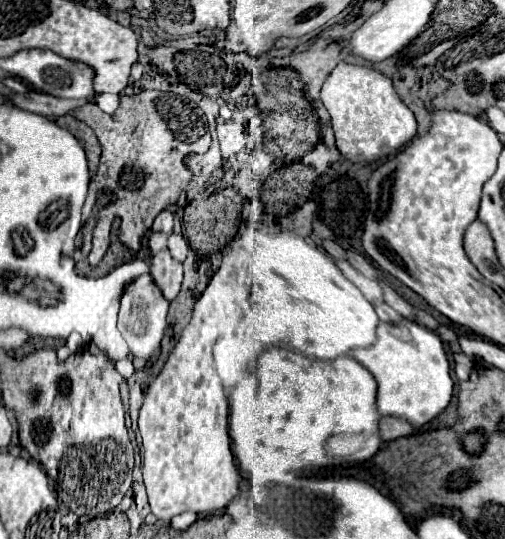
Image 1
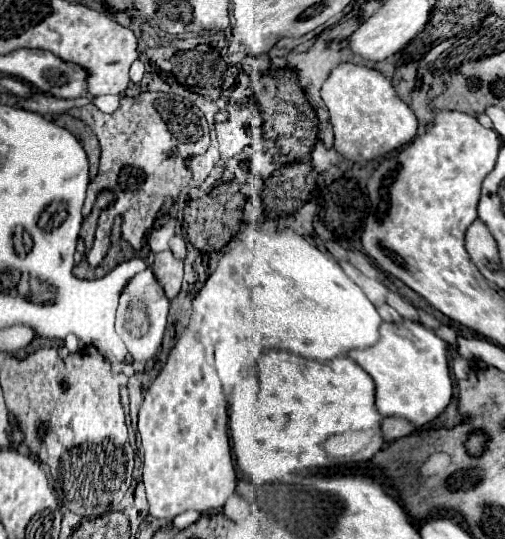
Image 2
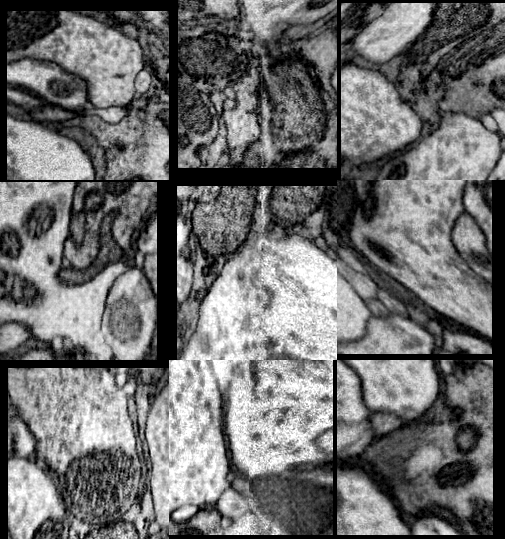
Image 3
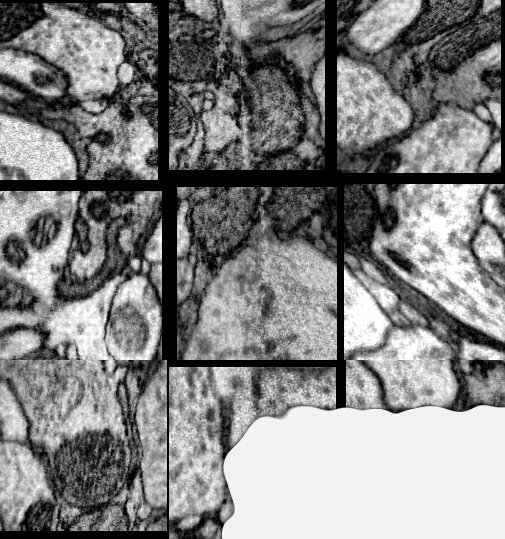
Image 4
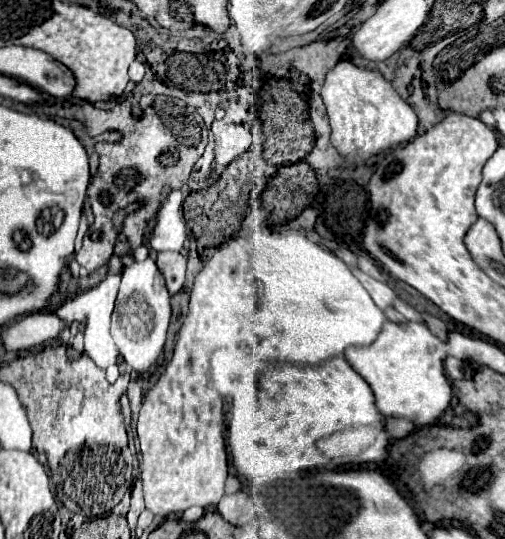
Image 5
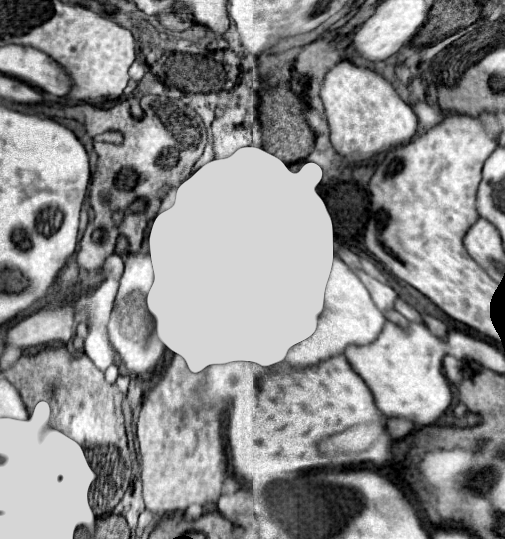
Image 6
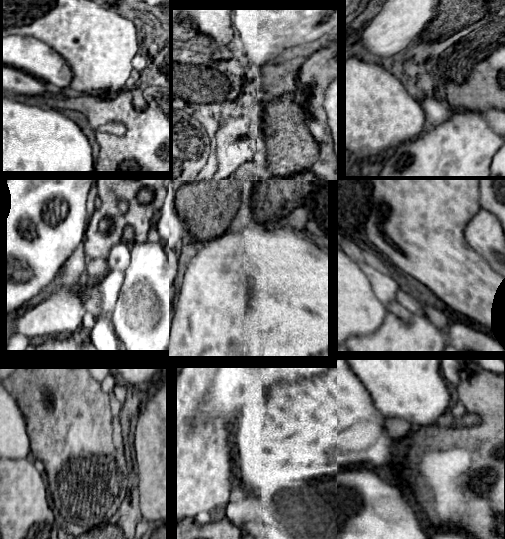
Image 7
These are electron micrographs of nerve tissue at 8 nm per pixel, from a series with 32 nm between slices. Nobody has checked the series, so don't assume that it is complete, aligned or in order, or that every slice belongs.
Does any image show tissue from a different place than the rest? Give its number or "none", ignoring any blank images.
none

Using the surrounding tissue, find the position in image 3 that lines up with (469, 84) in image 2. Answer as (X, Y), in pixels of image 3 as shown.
(472, 86)

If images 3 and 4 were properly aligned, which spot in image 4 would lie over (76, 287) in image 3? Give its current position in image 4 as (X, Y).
(81, 296)

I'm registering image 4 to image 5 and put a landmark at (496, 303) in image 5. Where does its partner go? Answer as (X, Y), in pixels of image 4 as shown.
(503, 307)

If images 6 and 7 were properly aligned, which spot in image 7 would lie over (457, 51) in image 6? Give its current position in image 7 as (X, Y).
(465, 47)

